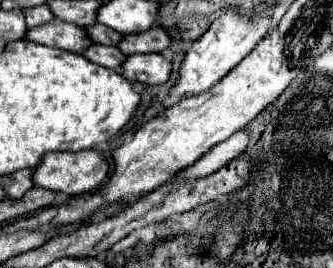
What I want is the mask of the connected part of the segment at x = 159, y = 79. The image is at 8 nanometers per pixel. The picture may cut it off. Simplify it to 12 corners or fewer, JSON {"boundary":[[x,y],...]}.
{"boundary":[[132,54],[122,66],[124,78],[164,84],[172,62],[162,54]]}

